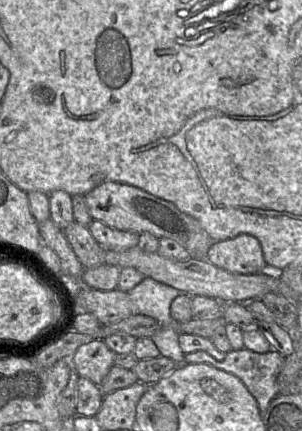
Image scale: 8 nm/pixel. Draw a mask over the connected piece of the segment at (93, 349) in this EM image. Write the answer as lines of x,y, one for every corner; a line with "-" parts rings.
92,340
76,350
74,364
80,377
100,387
114,366
114,355
104,340

